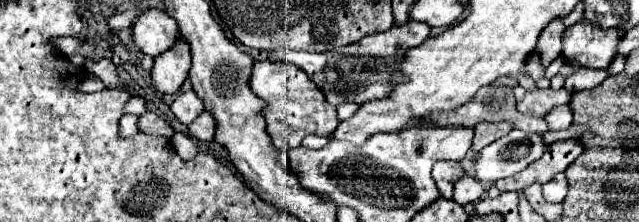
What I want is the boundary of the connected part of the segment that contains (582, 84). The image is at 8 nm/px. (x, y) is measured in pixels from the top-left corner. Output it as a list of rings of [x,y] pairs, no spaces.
[[[579,67],[577,73],[573,73],[571,77],[567,77],[565,81],[565,87],[567,89],[591,89],[591,87],[597,87],[599,83],[603,83],[607,77],[609,77],[609,69],[589,69],[589,67]]]

